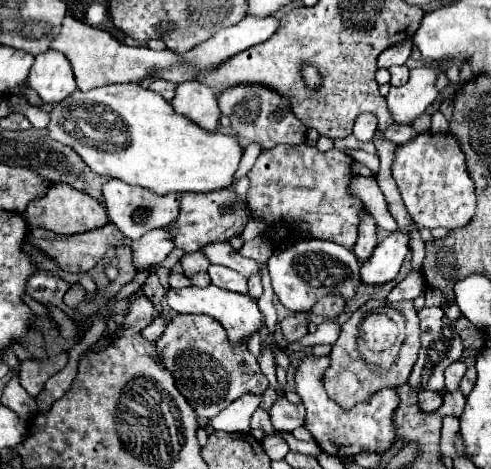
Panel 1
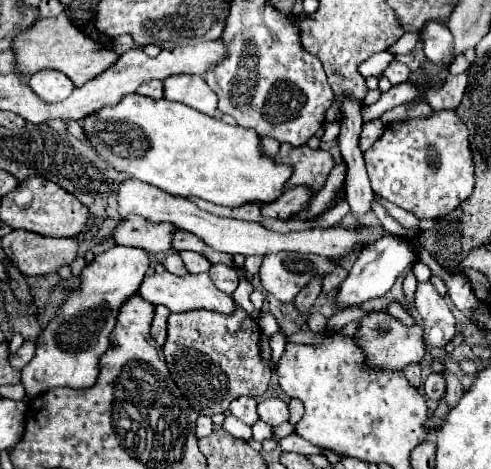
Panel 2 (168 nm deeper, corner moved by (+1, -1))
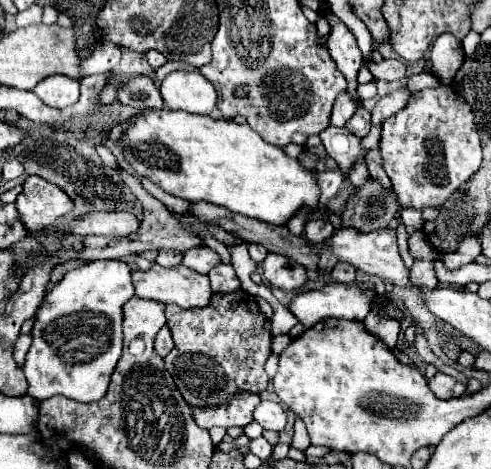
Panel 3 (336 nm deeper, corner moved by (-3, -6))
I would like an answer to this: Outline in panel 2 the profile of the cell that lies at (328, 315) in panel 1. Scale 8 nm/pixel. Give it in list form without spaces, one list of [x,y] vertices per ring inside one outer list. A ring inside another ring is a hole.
[[[338,266],[332,274],[328,274],[328,278],[324,278],[324,284],[322,284],[322,290],[326,292],[326,294],[330,294],[330,292],[336,292],[336,288],[342,284],[342,280],[346,278],[346,270],[342,268],[342,266]]]

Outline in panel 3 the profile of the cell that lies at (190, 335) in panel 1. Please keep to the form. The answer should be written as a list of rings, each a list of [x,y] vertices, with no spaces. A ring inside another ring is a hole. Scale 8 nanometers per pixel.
[[[244,291],[226,293],[226,295],[216,293],[208,307],[188,309],[188,311],[176,305],[166,305],[166,323],[174,339],[174,349],[170,351],[168,357],[164,357],[166,371],[172,375],[176,387],[180,389],[184,401],[190,407],[214,409],[214,407],[224,405],[238,391],[250,391],[250,393],[260,395],[266,389],[268,375],[264,371],[264,363],[272,353],[270,351],[272,333],[270,333],[270,321],[260,313],[256,299],[252,295]]]

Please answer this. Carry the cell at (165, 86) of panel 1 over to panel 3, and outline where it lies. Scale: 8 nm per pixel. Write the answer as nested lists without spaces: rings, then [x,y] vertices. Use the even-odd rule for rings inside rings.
[[[134,77],[118,89],[118,101],[134,109],[162,109],[164,99],[150,77]]]

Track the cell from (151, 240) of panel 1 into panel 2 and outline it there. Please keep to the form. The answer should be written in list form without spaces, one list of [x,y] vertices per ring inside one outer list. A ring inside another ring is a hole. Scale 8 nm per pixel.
[[[114,246],[96,254],[78,276],[78,286],[60,306],[56,316],[36,338],[36,354],[22,370],[22,384],[28,398],[36,398],[50,388],[66,386],[86,390],[98,378],[98,360],[110,346],[110,334],[122,302],[138,292],[138,286],[148,270],[148,252],[130,246]]]

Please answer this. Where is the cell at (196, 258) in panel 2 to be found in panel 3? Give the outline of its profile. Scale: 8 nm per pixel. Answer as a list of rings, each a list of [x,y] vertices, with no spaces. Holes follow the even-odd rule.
[[[200,247],[200,251],[186,251],[182,263],[194,271],[208,273],[212,267],[220,263],[220,255],[208,247]]]

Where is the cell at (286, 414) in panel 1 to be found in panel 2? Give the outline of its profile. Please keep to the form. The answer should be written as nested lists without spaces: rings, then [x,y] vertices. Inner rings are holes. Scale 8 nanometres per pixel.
[[[266,398],[258,402],[258,416],[270,426],[278,426],[288,420],[288,406],[280,398]]]

